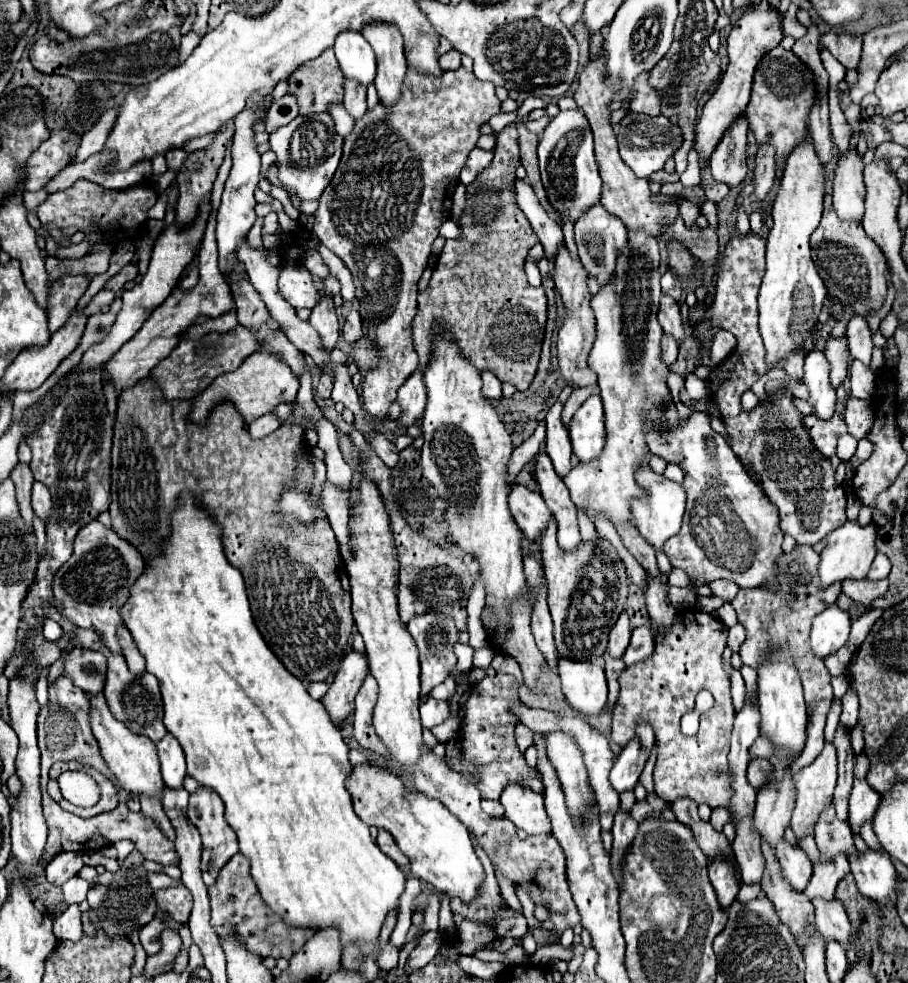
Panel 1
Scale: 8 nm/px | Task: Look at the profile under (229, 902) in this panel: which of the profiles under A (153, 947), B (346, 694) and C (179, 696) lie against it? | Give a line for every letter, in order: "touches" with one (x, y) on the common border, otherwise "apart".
A: apart
B: apart
C: touches (265, 901)

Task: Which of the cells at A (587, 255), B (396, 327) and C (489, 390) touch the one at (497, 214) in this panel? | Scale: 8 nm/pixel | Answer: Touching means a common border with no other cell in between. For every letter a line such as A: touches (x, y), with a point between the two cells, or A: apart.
A: apart
B: touches (412, 334)
C: touches (493, 374)

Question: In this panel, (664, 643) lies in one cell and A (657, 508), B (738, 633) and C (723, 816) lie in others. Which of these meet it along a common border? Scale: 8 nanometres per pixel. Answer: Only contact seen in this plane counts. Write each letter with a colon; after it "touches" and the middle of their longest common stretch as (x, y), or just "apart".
A: apart
B: touches (727, 636)
C: touches (721, 806)

